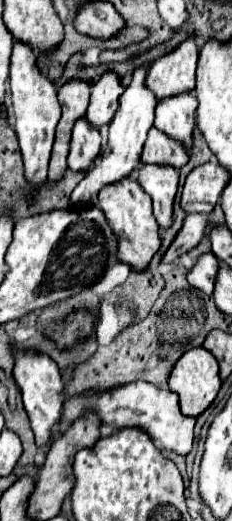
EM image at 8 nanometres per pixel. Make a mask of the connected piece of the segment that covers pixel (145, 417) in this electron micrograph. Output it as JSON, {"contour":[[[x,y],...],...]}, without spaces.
{"contour":[[[136,381],[136,383],[122,385],[118,389],[112,389],[110,393],[84,393],[78,397],[68,397],[64,403],[62,419],[56,425],[58,435],[64,433],[72,425],[72,421],[84,413],[86,407],[96,409],[102,423],[114,423],[116,427],[122,427],[122,429],[124,427],[138,427],[138,429],[150,433],[152,439],[168,451],[176,451],[178,455],[188,455],[192,451],[196,419],[184,417],[180,413],[178,395],[168,389],[160,389],[160,387],[146,383],[146,381]]]}

